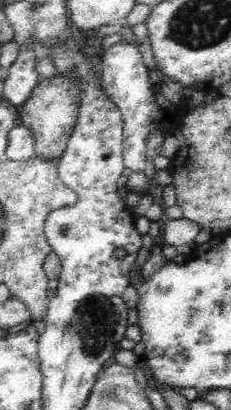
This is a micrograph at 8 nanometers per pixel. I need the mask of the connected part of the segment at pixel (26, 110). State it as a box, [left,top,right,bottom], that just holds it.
[17,75,78,161]

